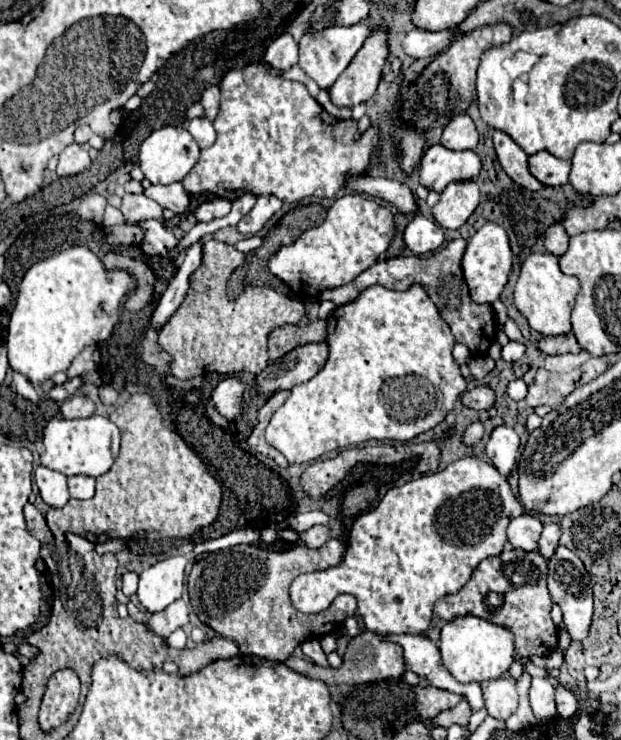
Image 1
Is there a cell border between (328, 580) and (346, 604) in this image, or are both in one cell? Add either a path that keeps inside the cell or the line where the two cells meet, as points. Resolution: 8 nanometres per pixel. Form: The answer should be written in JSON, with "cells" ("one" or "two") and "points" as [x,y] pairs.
{"cells":"two","points":[[303,613],[321,613],[332,604],[332,601],[334,601],[334,599],[336,599],[338,595],[348,594],[356,598],[357,609],[355,615]]}

